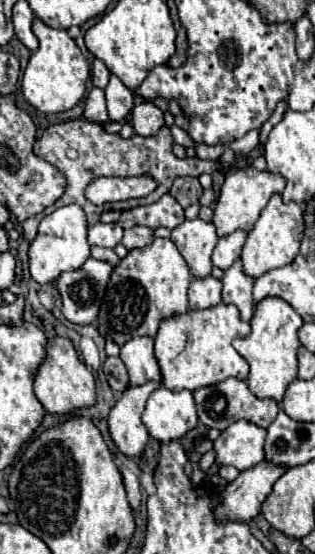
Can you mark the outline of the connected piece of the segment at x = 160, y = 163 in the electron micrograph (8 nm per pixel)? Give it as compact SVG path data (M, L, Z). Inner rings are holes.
M79 118L79 120L69 120L69 122L61 122L61 124L55 124L55 126L49 126L41 138L35 142L33 146L33 152L35 156L43 158L45 162L53 164L55 168L59 168L67 180L67 188L63 192L63 196L49 208L45 208L41 214L35 214L31 218L27 218L23 222L23 238L25 240L33 240L35 234L37 234L37 226L41 222L43 216L51 214L55 208L61 208L61 206L67 206L67 204L77 204L83 208L83 212L87 214L87 224L93 226L97 220L99 220L99 206L91 204L87 198L85 198L85 188L89 186L89 182L93 182L95 178L99 176L139 176L139 174L151 174L155 176L159 188L149 196L149 198L143 198L143 200L127 200L127 202L119 202L119 204L107 204L105 208L107 210L129 210L129 208L135 208L135 206L143 206L143 204L153 204L157 202L163 194L169 192L171 184L175 178L179 176L201 176L201 174L213 174L215 170L223 172L223 174L231 174L235 170L241 170L241 168L247 168L251 166L251 162L261 156L261 146L255 146L249 154L235 154L235 162L229 166L229 168L223 168L221 166L221 160L201 160L201 158L177 158L173 154L173 136L169 132L167 126L163 126L155 136L151 138L143 138L143 136L133 136L129 140L121 138L119 134L109 134L101 124L95 124L95 122L89 122L85 118Z

